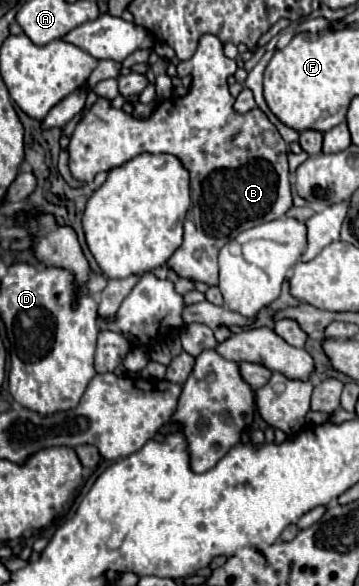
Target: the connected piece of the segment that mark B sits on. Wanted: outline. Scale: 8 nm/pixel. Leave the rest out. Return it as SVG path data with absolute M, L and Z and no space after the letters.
M204 34L198 42L198 50L190 60L178 62L178 76L184 78L190 74L192 88L186 96L174 96L164 100L152 116L134 118L124 110L114 110L108 100L98 98L98 102L84 114L78 122L70 146L68 146L68 166L74 178L82 182L92 182L98 172L108 172L132 160L138 154L174 154L182 166L190 174L190 198L192 198L192 214L194 222L186 220L184 226L184 242L166 262L172 270L182 278L190 278L194 282L206 282L208 286L218 284L218 262L216 254L228 238L232 238L238 230L246 230L256 222L270 222L272 218L280 218L292 206L292 188L288 178L288 146L274 128L274 124L266 118L260 108L252 108L246 114L238 114L234 110L234 96L228 92L228 76L236 72L236 60L230 60L222 52L222 42L214 34Z

